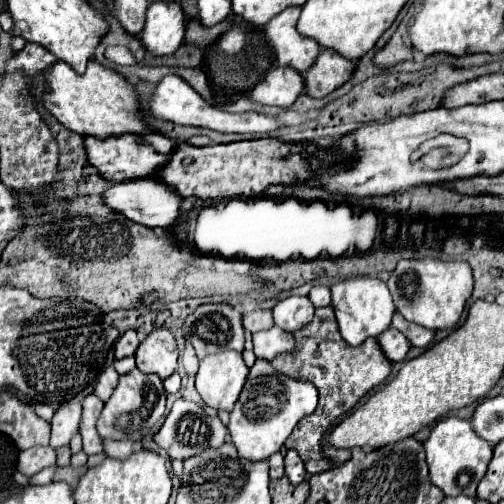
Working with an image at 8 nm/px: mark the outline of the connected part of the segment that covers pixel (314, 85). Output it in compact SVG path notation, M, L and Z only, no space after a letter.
M322 50L312 70L304 74L306 92L312 98L324 98L342 84L346 84L354 74L354 62L340 56L334 50Z

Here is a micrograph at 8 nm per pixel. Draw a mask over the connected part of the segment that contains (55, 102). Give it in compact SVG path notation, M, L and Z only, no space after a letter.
M96 60L88 62L86 74L76 74L68 64L56 62L50 70L44 72L48 88L44 94L44 106L72 132L80 136L110 138L122 134L146 134L152 128L140 114L138 92L136 88L118 72L112 72L98 64Z

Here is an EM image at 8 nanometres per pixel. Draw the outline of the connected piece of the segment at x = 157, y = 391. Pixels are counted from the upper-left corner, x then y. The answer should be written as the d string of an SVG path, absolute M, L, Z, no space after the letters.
M134 368L128 374L120 376L116 390L104 404L104 410L96 424L98 434L102 438L112 440L142 440L164 416L164 404L166 404L166 392L162 380L156 374L144 374L138 368Z

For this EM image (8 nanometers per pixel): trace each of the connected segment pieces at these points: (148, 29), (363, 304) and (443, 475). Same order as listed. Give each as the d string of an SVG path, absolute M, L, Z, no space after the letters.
M152 2L146 12L142 44L154 56L174 54L184 40L186 18L178 2Z
M366 276L350 278L350 280L334 284L332 286L332 306L336 312L340 334L350 346L358 346L366 338L370 336L376 338L378 334L382 334L390 326L392 314L396 310L392 296L388 292L388 286L382 280L372 280Z
M442 418L430 432L428 440L424 442L426 450L426 462L428 462L428 474L430 482L438 486L446 496L476 496L478 482L482 480L488 462L492 458L492 444L476 436L470 422L460 418Z

